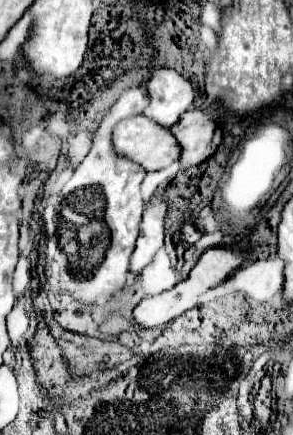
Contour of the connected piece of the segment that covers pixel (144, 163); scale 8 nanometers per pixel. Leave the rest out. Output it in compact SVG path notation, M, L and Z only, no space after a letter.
M143 115L123 119L113 127L113 147L117 155L139 163L145 171L157 171L169 167L179 159L179 143L175 141L175 137L171 137L169 129L155 125L151 119Z

